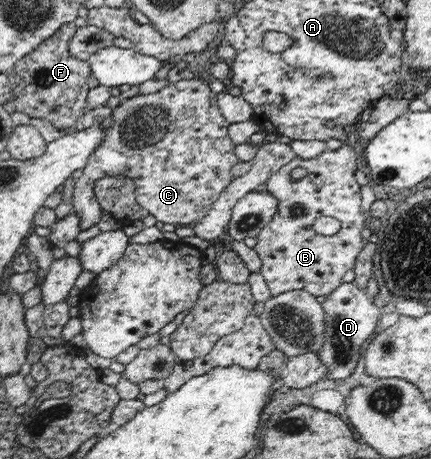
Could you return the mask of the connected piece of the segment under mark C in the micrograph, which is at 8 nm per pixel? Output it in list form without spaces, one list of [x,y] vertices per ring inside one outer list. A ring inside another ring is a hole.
[[[198,77],[167,84],[155,93],[136,94],[119,104],[113,111],[113,125],[108,129],[104,142],[90,157],[84,174],[74,183],[73,213],[79,216],[81,231],[99,223],[103,209],[97,204],[93,183],[105,175],[121,171],[128,175],[133,185],[136,202],[161,223],[190,226],[207,215],[211,206],[220,198],[225,188],[234,180],[232,169],[240,161],[235,155],[235,144],[228,134],[230,123],[223,118],[218,96],[209,90]]]

